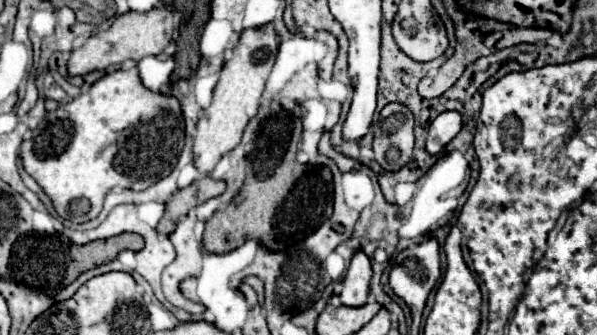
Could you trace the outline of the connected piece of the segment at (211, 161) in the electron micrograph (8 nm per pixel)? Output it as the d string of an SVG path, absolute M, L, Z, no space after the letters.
M272 23L242 31L240 41L232 51L232 59L226 61L220 71L212 103L208 109L202 111L202 117L198 121L198 133L194 139L194 161L200 173L208 175L216 167L218 159L240 143L244 127L258 113L260 97L264 93L264 85L268 81L272 65L276 61L276 53L278 53L278 35Z

